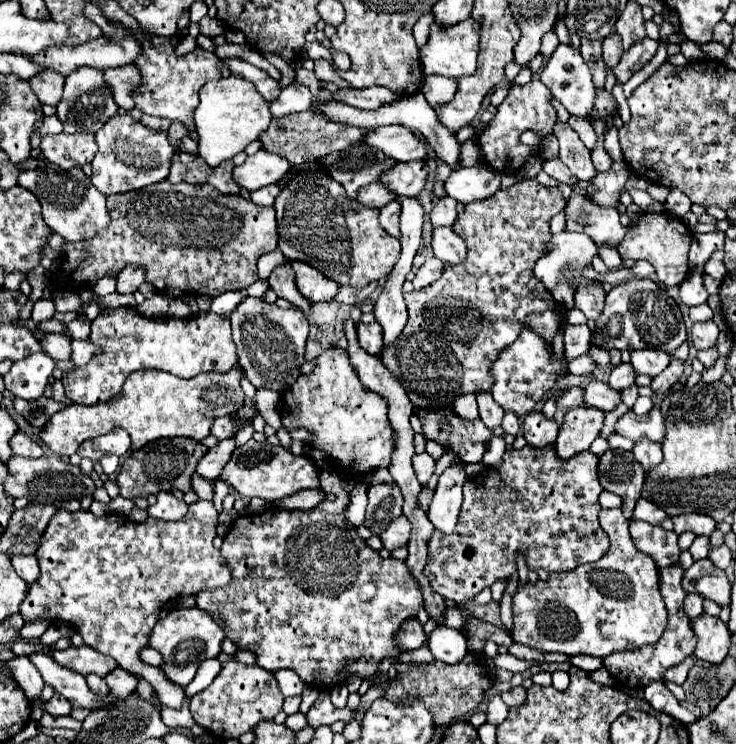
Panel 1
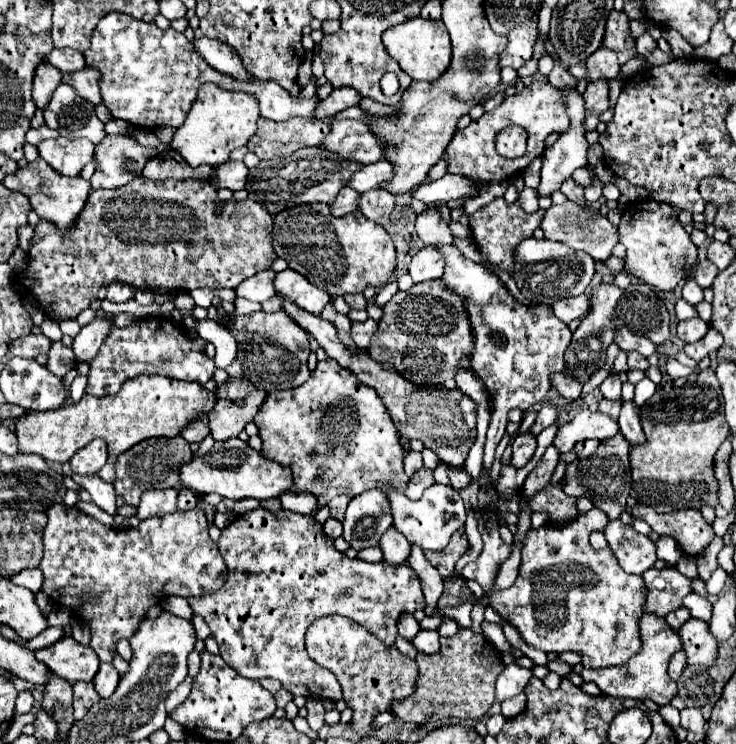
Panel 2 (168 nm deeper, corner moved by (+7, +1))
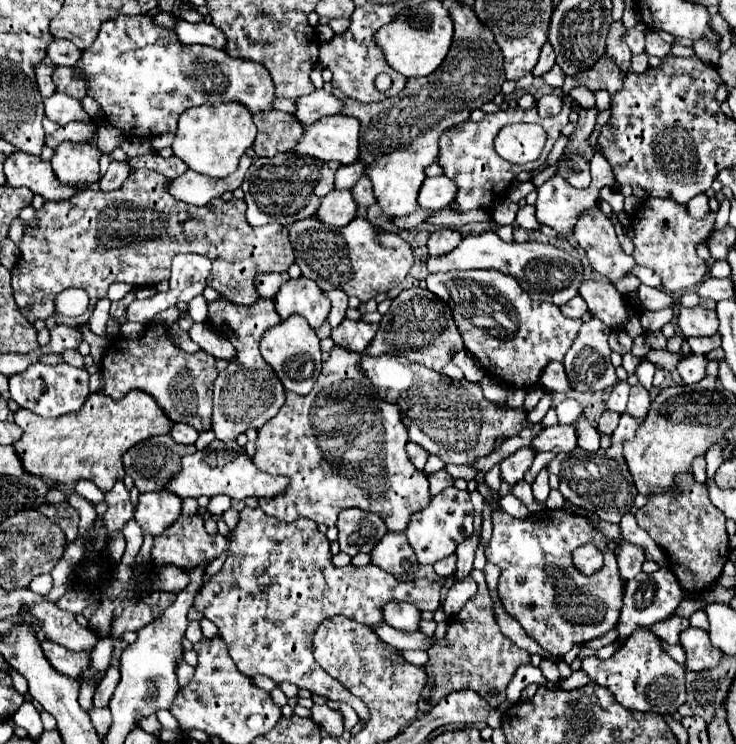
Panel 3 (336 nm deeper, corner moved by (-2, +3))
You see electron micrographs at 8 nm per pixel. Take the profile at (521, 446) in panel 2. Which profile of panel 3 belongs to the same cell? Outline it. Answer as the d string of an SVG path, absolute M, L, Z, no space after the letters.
M521 448L515 454L511 454L505 462L501 462L499 470L501 470L501 480L507 484L517 484L519 480L523 480L523 474L527 472L527 468L533 462L533 450L529 448Z

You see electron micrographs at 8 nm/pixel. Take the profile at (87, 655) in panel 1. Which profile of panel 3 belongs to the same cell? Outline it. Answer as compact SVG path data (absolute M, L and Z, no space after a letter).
M43 640L41 648L47 656L47 660L53 664L53 668L69 678L79 678L81 668L89 666L89 654L87 652L71 652L65 650L65 646L57 646L53 640Z

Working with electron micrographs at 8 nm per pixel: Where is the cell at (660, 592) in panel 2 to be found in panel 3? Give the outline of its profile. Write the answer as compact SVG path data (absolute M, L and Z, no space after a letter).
M659 568L653 574L639 572L625 586L623 608L621 608L621 618L619 618L619 626L617 626L619 628L619 640L623 642L625 638L629 638L629 634L637 626L649 626L649 624L667 620L675 612L675 608L679 606L681 600L683 600L683 590L675 578L675 574L669 568Z

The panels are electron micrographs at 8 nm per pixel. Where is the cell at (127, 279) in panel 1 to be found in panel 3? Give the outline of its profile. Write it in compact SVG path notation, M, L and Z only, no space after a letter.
M129 292L123 300L119 300L119 302L111 302L111 318L113 320L117 320L117 322L125 322L127 320L127 306L131 304L135 300L135 296L133 296L133 292Z

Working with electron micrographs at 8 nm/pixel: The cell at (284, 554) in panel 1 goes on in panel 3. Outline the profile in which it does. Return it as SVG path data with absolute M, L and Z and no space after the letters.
M243 508L241 520L237 528L233 530L233 540L231 540L231 552L223 564L223 568L211 576L201 592L195 596L195 608L211 620L223 642L227 644L229 656L233 658L237 670L245 676L257 676L265 674L271 680L279 682L291 682L297 688L307 688L315 694L321 694L329 700L341 700L349 704L359 716L361 724L367 724L371 714L367 706L357 698L349 696L343 686L331 678L313 658L313 648L311 640L317 630L317 626L337 614L345 614L355 622L361 622L365 626L375 626L377 622L383 622L381 618L381 606L385 606L391 600L401 600L415 604L419 610L431 610L435 612L439 608L439 582L429 582L427 578L419 578L415 582L397 582L391 574L385 574L385 570L369 564L365 568L357 568L353 564L345 568L335 568L331 564L331 552L329 552L329 540L325 534L317 530L315 522L309 522L307 518L299 518L293 524L279 522L277 518L267 516L261 508Z

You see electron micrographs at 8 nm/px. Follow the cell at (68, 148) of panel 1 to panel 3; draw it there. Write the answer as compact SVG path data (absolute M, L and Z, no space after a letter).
M63 142L51 158L59 182L69 186L91 186L99 182L99 150L87 142Z

